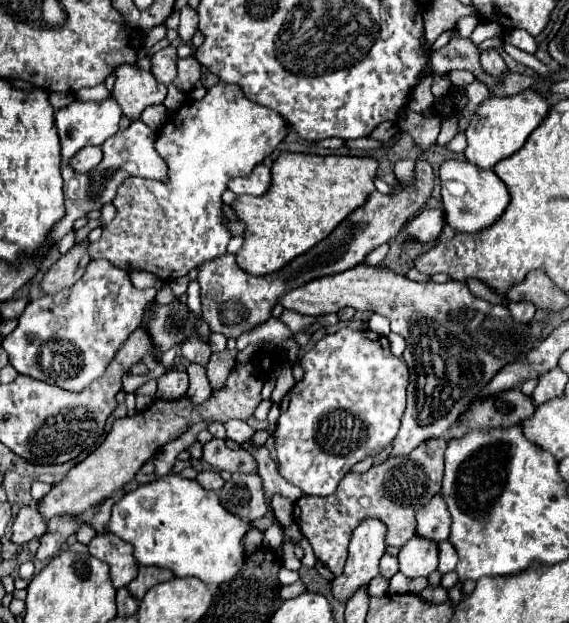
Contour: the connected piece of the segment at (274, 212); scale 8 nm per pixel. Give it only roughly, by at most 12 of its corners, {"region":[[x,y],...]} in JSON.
{"region":[[281,153],[237,265],[279,271],[375,191],[371,157]]}

